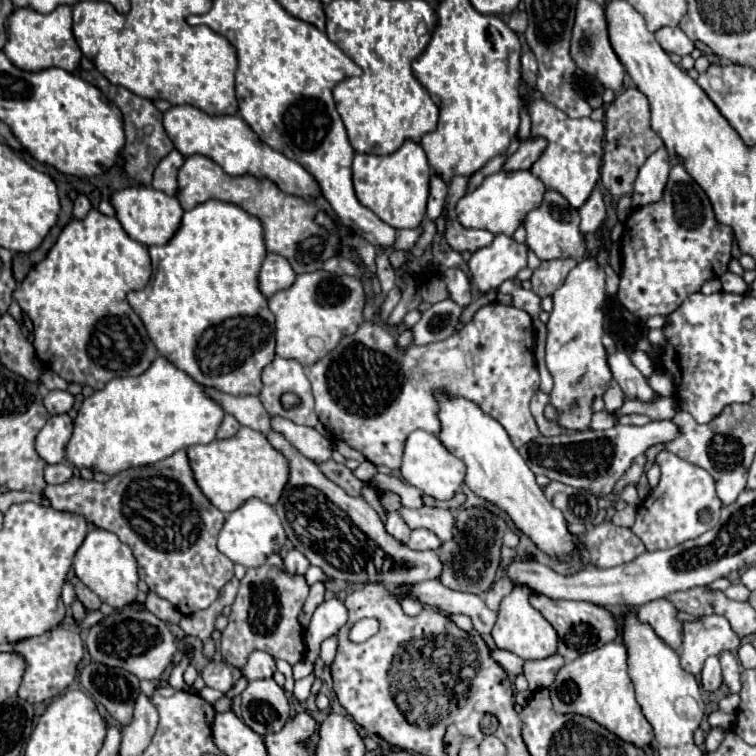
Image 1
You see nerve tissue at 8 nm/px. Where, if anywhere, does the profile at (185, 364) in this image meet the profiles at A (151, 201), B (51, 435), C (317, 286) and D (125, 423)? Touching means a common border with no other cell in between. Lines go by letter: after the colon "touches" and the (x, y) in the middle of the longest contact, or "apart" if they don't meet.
A: touches (173, 234)
B: apart
C: touches (274, 324)
D: touches (182, 370)

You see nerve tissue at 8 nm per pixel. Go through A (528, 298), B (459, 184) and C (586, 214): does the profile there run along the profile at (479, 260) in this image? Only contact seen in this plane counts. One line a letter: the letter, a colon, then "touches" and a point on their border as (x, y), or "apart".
A: touches (504, 281)
B: apart
C: apart

